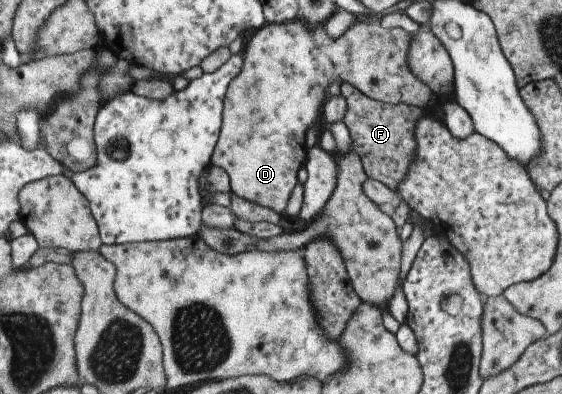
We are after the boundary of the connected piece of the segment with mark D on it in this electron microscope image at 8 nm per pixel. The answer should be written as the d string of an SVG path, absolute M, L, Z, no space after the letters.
M295 19L291 22L282 23L266 23L262 26L255 34L249 44L245 46L245 50L241 51L243 64L241 72L233 78L229 83L228 89L226 90L224 96L224 105L222 106L222 125L220 128L220 133L217 139L217 144L215 145L212 157L211 166L221 167L229 175L230 178L230 190L235 193L239 198L248 200L249 202L264 206L267 209L274 210L279 215L282 214L283 210L286 210L287 203L290 199L290 194L293 188L298 183L297 172L304 166L306 161L306 132L309 126L315 123L315 118L321 111L324 104L325 98L329 95L327 92L327 87L330 82L339 80L340 82L345 82L352 84L357 87L365 96L375 99L376 101L381 101L384 103L389 103L396 105L403 103L412 107L417 107L423 110L430 109L431 104L431 89L424 82L421 82L408 67L408 50L412 39L406 30L403 29L384 29L380 26L379 22L371 23L356 23L348 32L342 34L339 38L330 39L327 33L324 31L324 24L316 25L315 27L309 27L305 20Z

